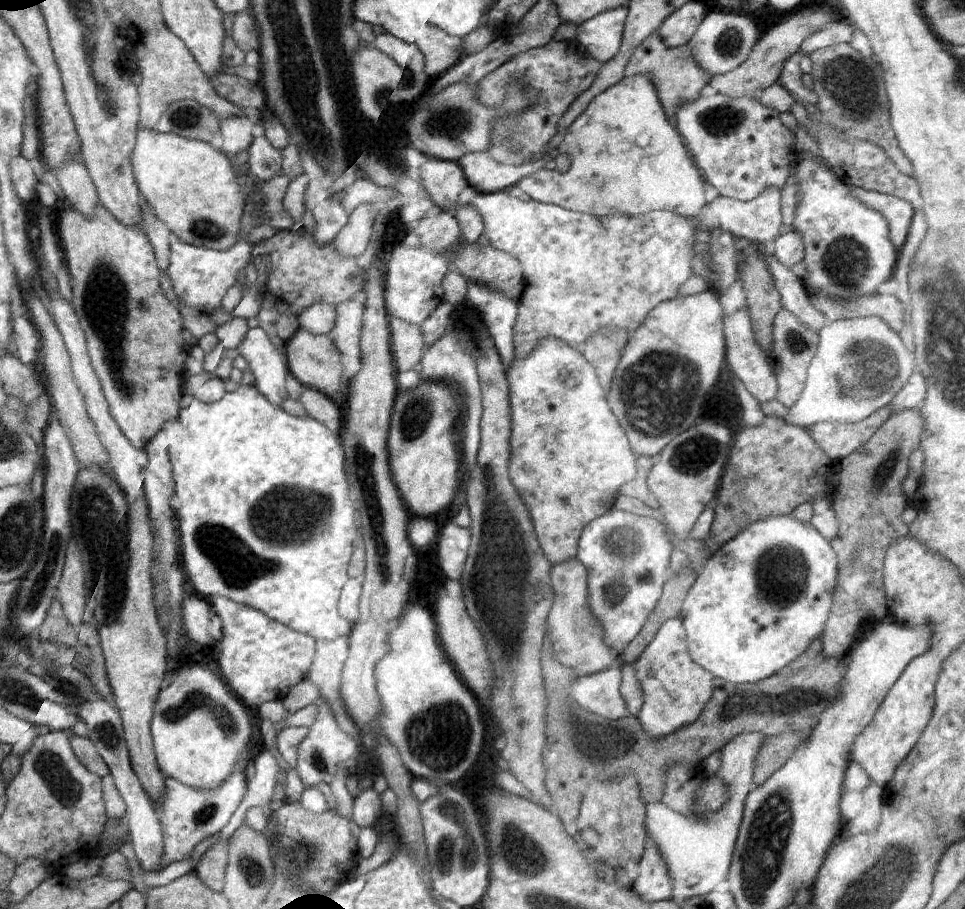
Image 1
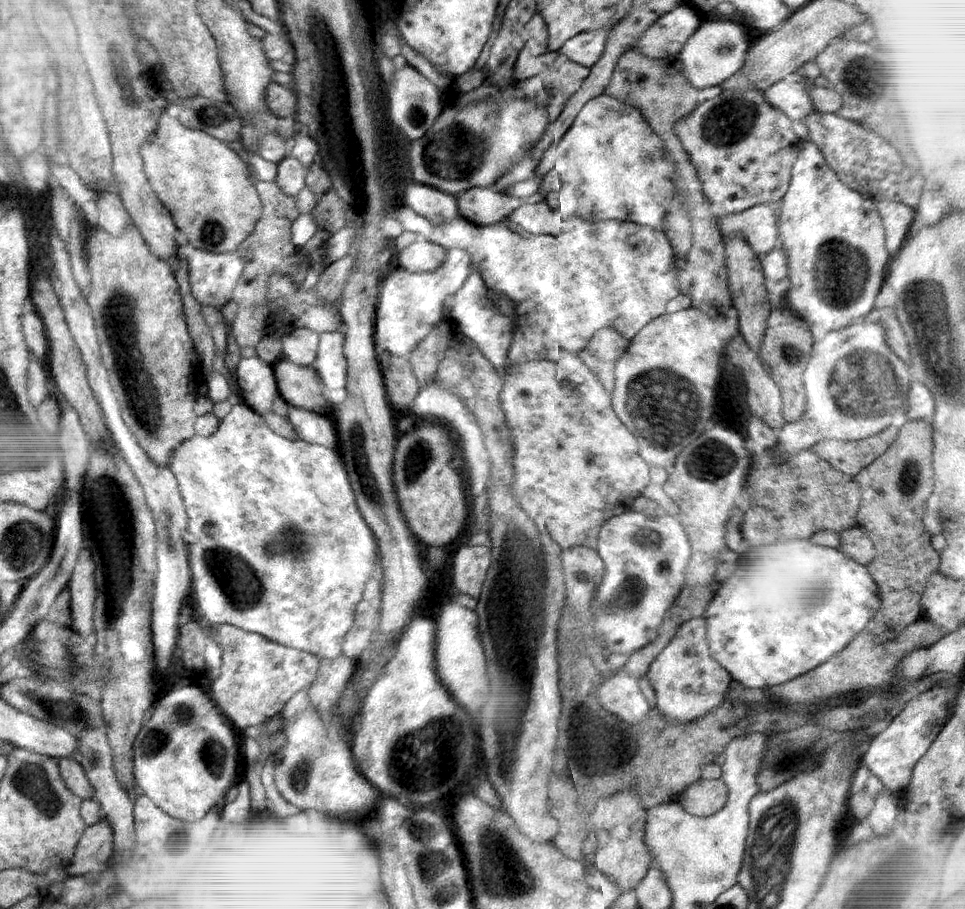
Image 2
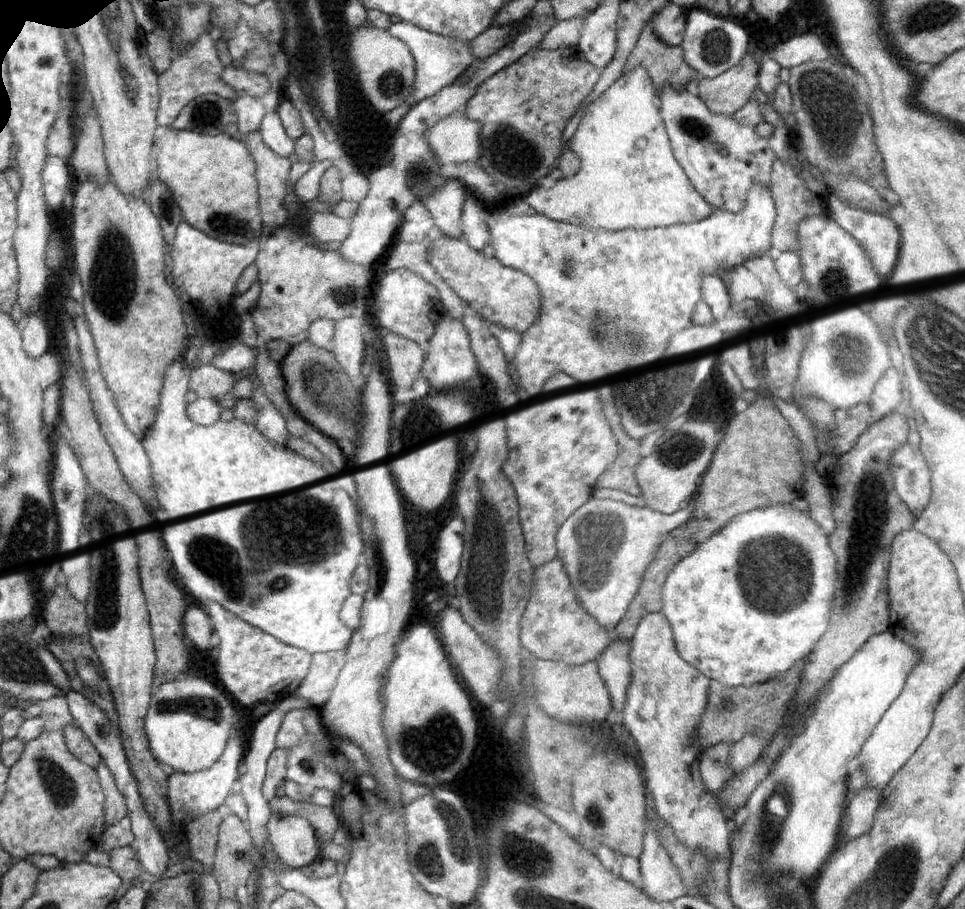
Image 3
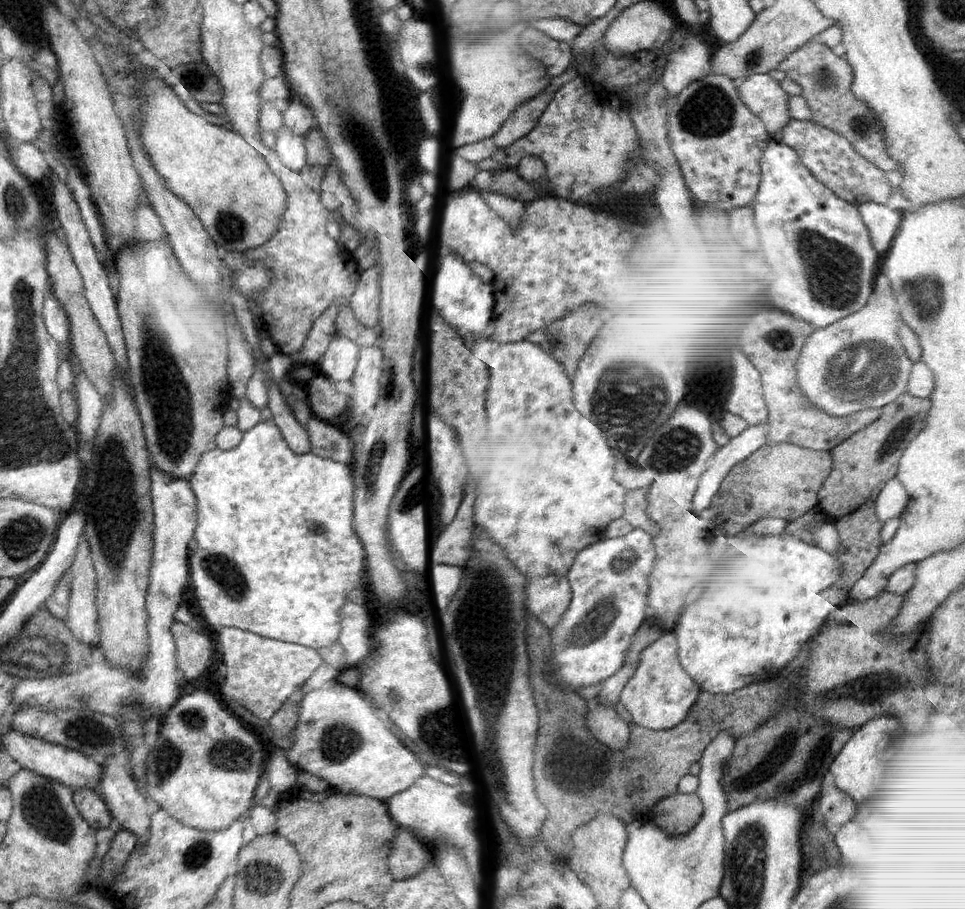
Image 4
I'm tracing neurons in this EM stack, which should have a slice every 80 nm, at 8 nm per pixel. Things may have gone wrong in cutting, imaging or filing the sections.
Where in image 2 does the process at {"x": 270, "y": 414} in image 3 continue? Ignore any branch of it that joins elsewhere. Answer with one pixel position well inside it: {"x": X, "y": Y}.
{"x": 257, "y": 379}

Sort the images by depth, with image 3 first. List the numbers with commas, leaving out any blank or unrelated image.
3, 1, 2, 4

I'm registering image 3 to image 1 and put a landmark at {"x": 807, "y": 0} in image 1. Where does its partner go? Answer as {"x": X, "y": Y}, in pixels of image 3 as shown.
{"x": 788, "y": 10}

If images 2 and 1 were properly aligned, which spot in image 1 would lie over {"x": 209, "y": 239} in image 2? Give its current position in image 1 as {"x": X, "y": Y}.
{"x": 191, "y": 235}

